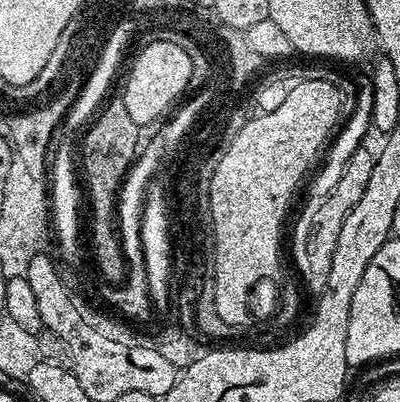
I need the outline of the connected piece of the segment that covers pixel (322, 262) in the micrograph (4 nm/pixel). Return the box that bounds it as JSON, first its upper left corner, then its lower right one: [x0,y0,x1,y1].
[293,146,376,294]

